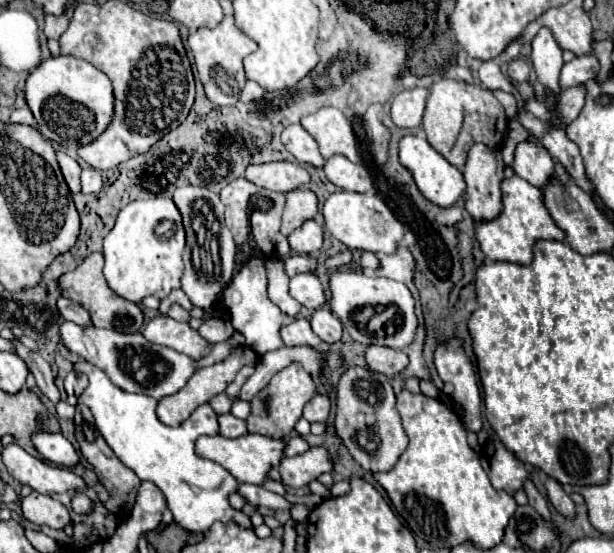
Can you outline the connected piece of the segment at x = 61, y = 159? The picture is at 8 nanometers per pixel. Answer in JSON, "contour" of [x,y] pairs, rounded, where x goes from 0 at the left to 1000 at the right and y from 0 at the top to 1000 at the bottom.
{"contour":[[[91,275],[91,282],[94,282],[94,297],[98,297],[98,307],[104,315],[104,325],[107,325],[111,340],[114,340],[114,347],[117,351],[130,347],[130,311],[134,311],[130,297],[121,286],[114,286],[111,278],[104,278],[104,275]]]}

